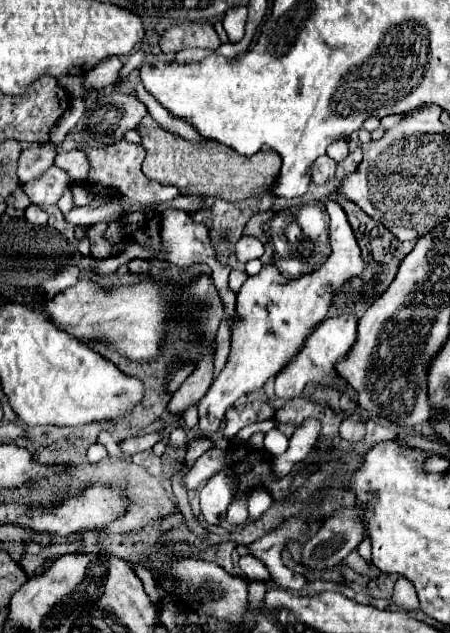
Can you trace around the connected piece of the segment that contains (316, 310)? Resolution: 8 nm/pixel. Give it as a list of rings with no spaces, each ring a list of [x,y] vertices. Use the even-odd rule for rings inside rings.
[[[327,203],[331,217],[331,257],[311,275],[299,279],[285,279],[275,265],[267,265],[255,277],[249,277],[237,293],[237,321],[231,329],[229,359],[219,377],[209,387],[207,395],[199,401],[199,427],[205,437],[211,437],[219,429],[225,411],[245,393],[257,391],[269,377],[275,377],[287,361],[291,361],[303,347],[305,339],[313,333],[315,325],[323,321],[331,305],[333,287],[341,287],[353,275],[363,271],[363,257],[347,221],[343,209],[335,203]]]

